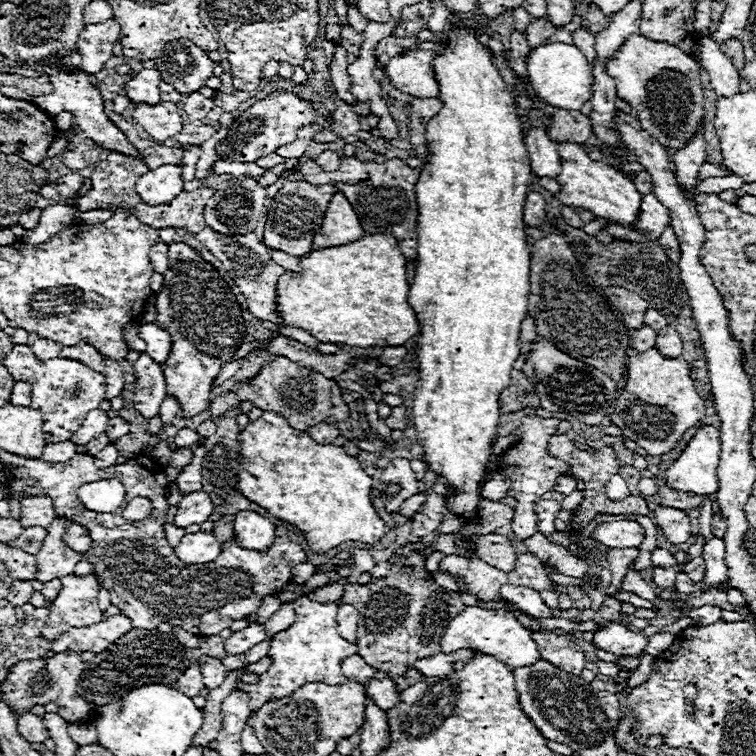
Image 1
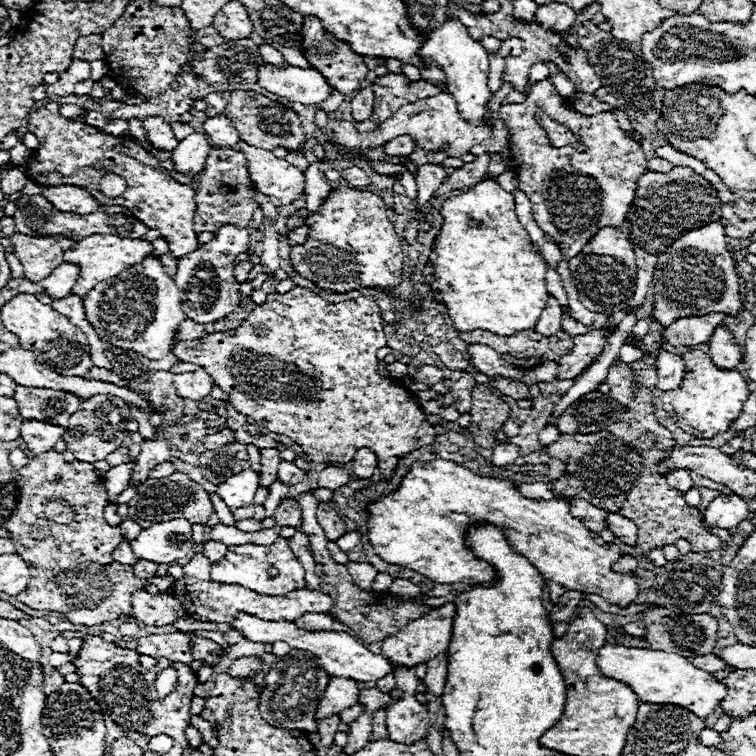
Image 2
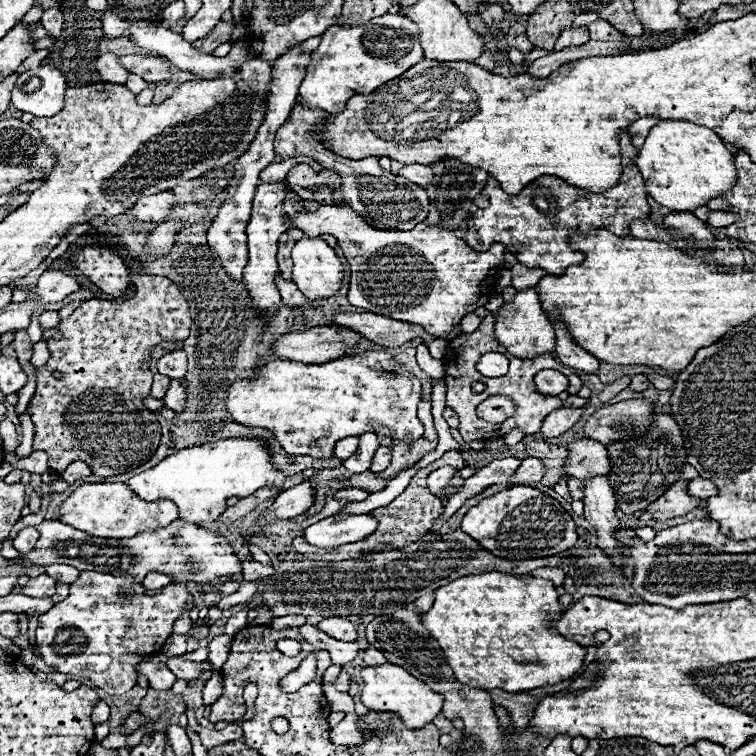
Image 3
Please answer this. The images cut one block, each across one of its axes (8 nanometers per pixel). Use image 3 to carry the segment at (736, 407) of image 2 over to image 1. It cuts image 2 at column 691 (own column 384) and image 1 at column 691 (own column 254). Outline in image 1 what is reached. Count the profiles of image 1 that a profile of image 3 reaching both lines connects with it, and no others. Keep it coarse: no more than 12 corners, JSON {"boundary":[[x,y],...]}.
{"boundary":[[628,350],[610,416],[668,454],[706,412],[688,362]]}

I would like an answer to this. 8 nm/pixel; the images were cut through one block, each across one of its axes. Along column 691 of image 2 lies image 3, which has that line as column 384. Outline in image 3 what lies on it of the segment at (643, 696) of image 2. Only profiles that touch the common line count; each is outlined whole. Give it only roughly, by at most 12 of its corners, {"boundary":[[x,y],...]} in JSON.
{"boundary":[[398,664],[366,666],[360,700],[422,728],[442,694]]}

